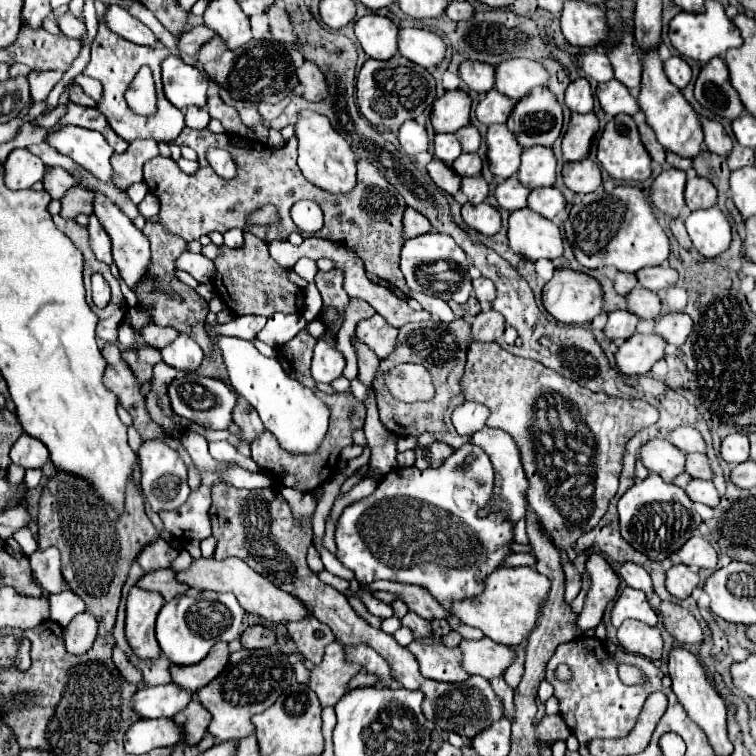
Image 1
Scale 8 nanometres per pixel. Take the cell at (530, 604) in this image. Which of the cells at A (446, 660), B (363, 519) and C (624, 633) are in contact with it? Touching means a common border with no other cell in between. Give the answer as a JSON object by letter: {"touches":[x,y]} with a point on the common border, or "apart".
{"A":"apart","B":{"touches":[481,587]},"C":"apart"}

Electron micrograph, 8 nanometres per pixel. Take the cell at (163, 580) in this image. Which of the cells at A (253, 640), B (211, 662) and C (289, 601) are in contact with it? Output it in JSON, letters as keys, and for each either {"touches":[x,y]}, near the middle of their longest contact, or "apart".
{"A":"apart","B":"apart","C":{"touches":[181,581]}}

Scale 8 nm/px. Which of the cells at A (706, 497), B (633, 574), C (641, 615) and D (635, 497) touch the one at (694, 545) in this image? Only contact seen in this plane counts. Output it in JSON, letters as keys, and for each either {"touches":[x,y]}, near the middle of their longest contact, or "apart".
{"A":"apart","B":"apart","C":"apart","D":{"touches":[685,542]}}

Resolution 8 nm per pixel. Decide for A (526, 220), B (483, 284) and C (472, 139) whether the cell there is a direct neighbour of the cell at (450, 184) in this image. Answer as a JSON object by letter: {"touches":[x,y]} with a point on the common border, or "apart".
{"A":"apart","B":"apart","C":"apart"}

